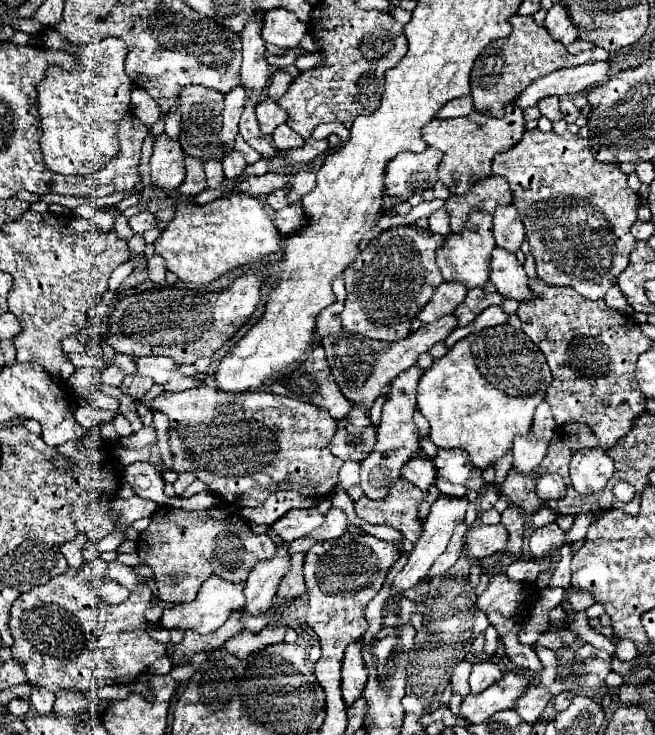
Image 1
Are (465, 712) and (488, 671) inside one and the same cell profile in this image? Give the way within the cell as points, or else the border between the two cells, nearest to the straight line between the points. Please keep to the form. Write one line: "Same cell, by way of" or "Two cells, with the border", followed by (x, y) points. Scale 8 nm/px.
Two cells, with the border (470, 692), (480, 693), (481, 691), (488, 689), (491, 685), (493, 685), (493, 683), (497, 683), (497, 681), (500, 681), (503, 678), (505, 671)

